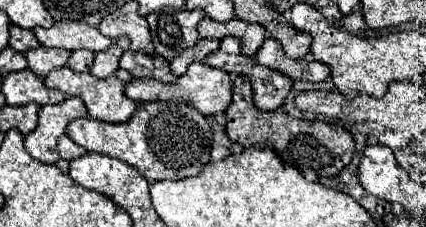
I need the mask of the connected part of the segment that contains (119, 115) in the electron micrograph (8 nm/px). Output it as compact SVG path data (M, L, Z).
M61 66L57 70L51 70L43 80L45 80L45 86L47 88L57 88L61 92L65 92L67 96L79 96L85 106L87 106L87 112L91 118L95 120L103 120L103 122L125 122L129 120L129 116L133 116L137 104L133 100L129 100L125 96L125 84L131 80L133 76L129 72L125 72L123 68L119 68L117 72L113 72L109 78L95 78L91 76L89 72L85 74L77 74L73 72L71 68L67 66Z

